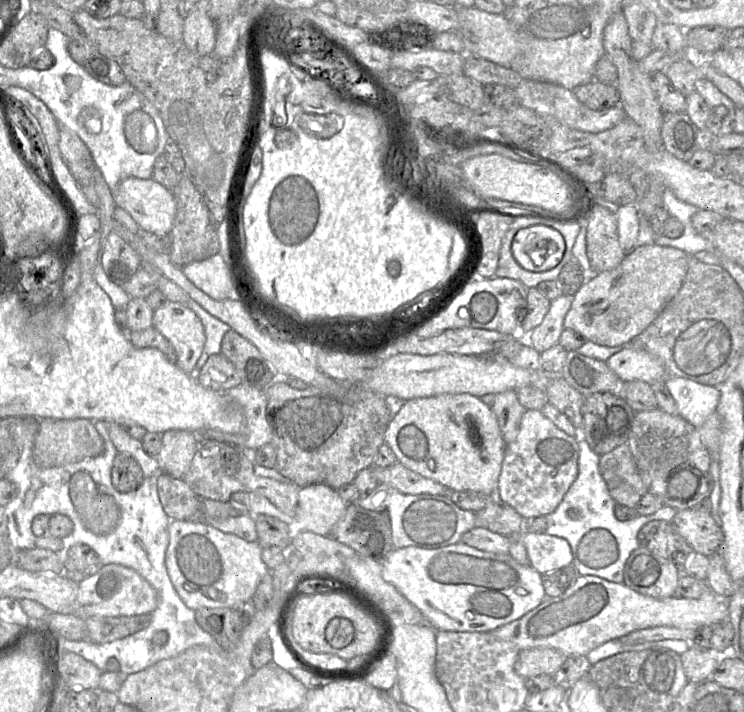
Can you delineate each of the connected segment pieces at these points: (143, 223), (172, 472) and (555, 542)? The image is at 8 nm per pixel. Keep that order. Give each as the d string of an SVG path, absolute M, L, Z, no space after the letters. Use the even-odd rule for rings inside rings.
M129 177L111 189L115 205L126 210L142 231L169 235L176 216L170 190L153 179Z
M169 430L162 435L161 450L156 456L159 468L174 478L183 479L200 444L200 437L190 431Z
M529 531L521 535L530 566L541 575L572 565L573 554L567 540Z

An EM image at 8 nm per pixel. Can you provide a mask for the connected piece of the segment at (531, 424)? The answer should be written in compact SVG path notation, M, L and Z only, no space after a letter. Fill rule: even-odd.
M526 410L522 416L515 440L506 446L498 480L496 499L508 504L523 518L530 520L552 513L578 475L578 437L569 436L559 429L540 410Z

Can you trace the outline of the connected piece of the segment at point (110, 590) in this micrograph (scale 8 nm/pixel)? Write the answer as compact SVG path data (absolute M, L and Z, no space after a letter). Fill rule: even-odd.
M107 564L79 583L76 614L84 619L94 616L135 616L151 614L157 606L156 590L138 572L120 564Z

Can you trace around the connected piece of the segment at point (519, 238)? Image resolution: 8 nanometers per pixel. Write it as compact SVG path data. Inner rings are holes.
M534 225L518 230L511 242L517 264L530 272L543 272L557 266L565 251L563 236L555 229Z

